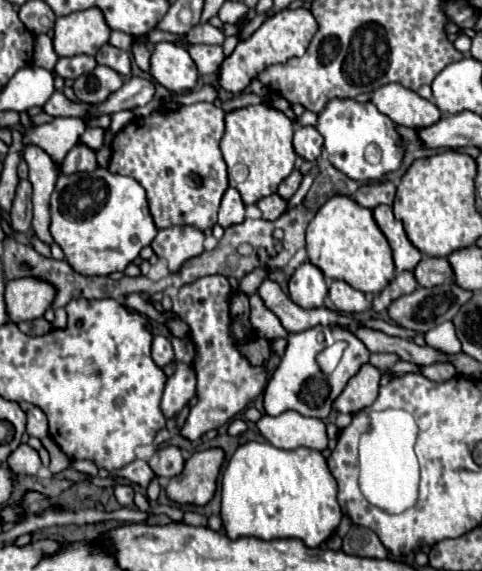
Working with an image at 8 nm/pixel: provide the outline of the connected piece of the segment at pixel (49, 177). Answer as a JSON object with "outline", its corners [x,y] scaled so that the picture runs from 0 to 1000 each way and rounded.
{"outline":[[[54,256],[50,280],[58,287],[58,298],[62,298],[58,315],[66,322],[66,357],[71,357],[66,399],[87,424],[108,427],[112,420],[100,403],[104,399],[100,350],[104,350],[112,322],[124,308],[124,291],[104,277],[104,270],[83,263],[79,256]]]}

